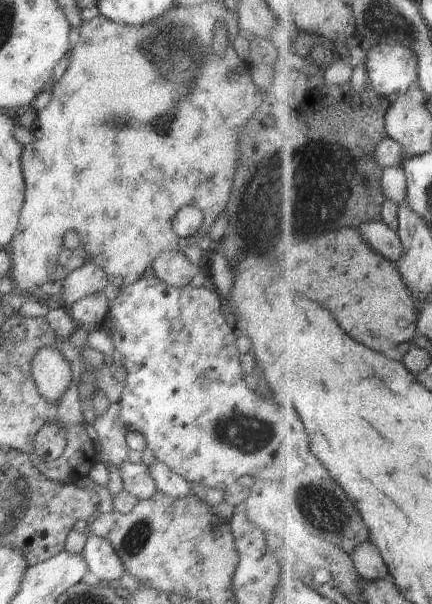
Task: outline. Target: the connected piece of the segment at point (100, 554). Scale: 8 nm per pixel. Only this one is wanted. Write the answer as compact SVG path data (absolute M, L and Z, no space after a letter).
M88 532L84 549L81 551L88 569L100 579L101 582L120 579L125 572L128 572L116 555L112 544L107 539Z

